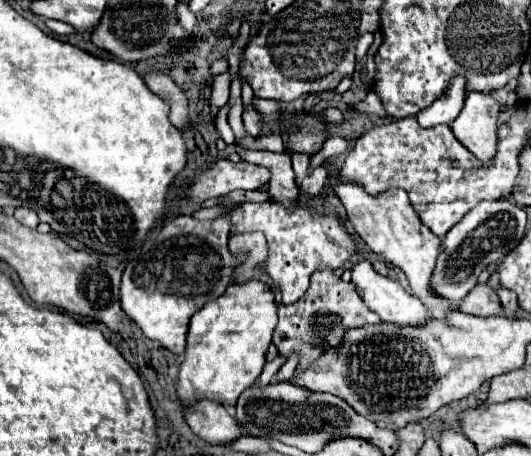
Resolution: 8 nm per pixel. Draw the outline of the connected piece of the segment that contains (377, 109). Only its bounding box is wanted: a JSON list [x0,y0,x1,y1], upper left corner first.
[356,89,388,117]

